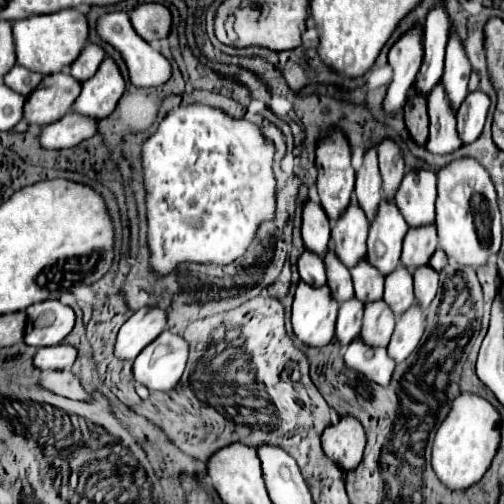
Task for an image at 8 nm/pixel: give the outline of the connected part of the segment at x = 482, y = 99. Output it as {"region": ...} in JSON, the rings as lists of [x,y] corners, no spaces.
{"region":[[[468,93],[468,97],[464,99],[464,103],[456,115],[458,135],[464,145],[474,143],[480,137],[488,107],[490,107],[490,99],[484,93]]]}

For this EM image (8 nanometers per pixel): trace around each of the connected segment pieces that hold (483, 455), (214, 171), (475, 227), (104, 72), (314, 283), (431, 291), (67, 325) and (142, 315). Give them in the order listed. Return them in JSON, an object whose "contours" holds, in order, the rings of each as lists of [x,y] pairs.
{"contours":[[[[460,393],[454,399],[452,409],[436,431],[432,445],[432,467],[444,487],[450,487],[452,491],[462,491],[482,479],[500,443],[498,423],[500,413],[486,399],[472,393]]],[[[190,103],[166,113],[158,129],[142,143],[142,179],[146,189],[146,245],[150,251],[150,271],[156,279],[174,273],[182,263],[230,265],[240,259],[258,227],[276,215],[276,177],[272,171],[276,147],[266,139],[260,125],[232,117],[220,107]]],[[[458,159],[438,171],[438,199],[436,199],[436,229],[440,249],[448,259],[462,267],[484,267],[492,255],[500,251],[502,225],[496,205],[496,191],[488,171],[476,159]]],[[[104,59],[94,77],[82,83],[82,91],[72,105],[84,117],[96,121],[108,117],[124,93],[124,79],[112,59]]],[[[304,251],[302,257],[298,259],[298,271],[302,281],[306,281],[310,287],[322,287],[326,285],[326,265],[324,259],[316,253]]],[[[420,267],[414,271],[414,295],[418,307],[424,311],[430,307],[432,299],[436,297],[438,291],[438,273],[432,267]]],[[[42,301],[26,309],[24,343],[32,347],[58,345],[74,327],[74,311],[60,301]]],[[[140,309],[120,329],[114,345],[114,357],[132,361],[146,345],[150,345],[166,329],[166,313],[162,309]]]]}

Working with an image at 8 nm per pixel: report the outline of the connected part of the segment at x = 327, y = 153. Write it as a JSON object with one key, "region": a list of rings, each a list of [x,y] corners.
{"region":[[[334,129],[316,149],[318,195],[328,219],[340,219],[352,201],[354,169],[350,165],[350,147],[342,131]]]}

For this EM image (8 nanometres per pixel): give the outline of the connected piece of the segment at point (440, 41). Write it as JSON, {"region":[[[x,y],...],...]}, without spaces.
{"region":[[[442,5],[434,7],[424,25],[424,59],[414,81],[414,91],[420,95],[430,95],[436,83],[442,77],[444,67],[444,49],[448,43],[448,15]]]}

